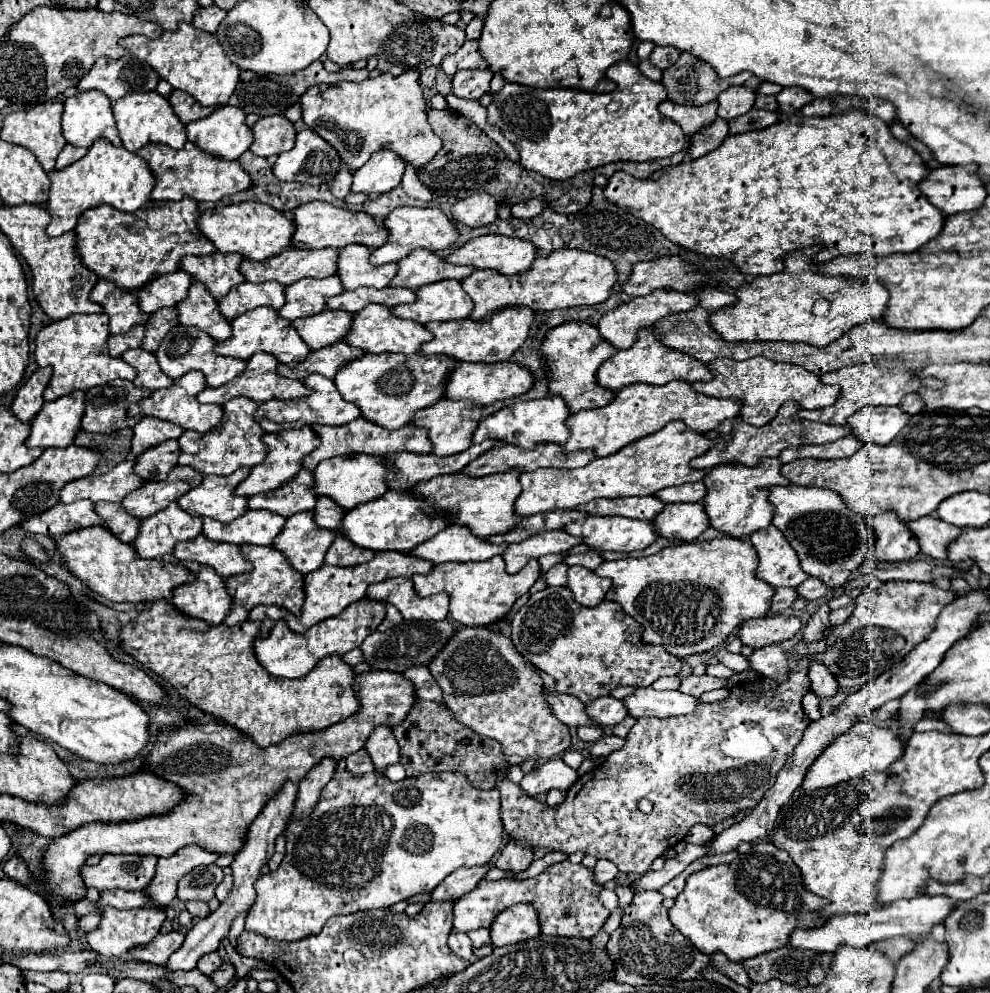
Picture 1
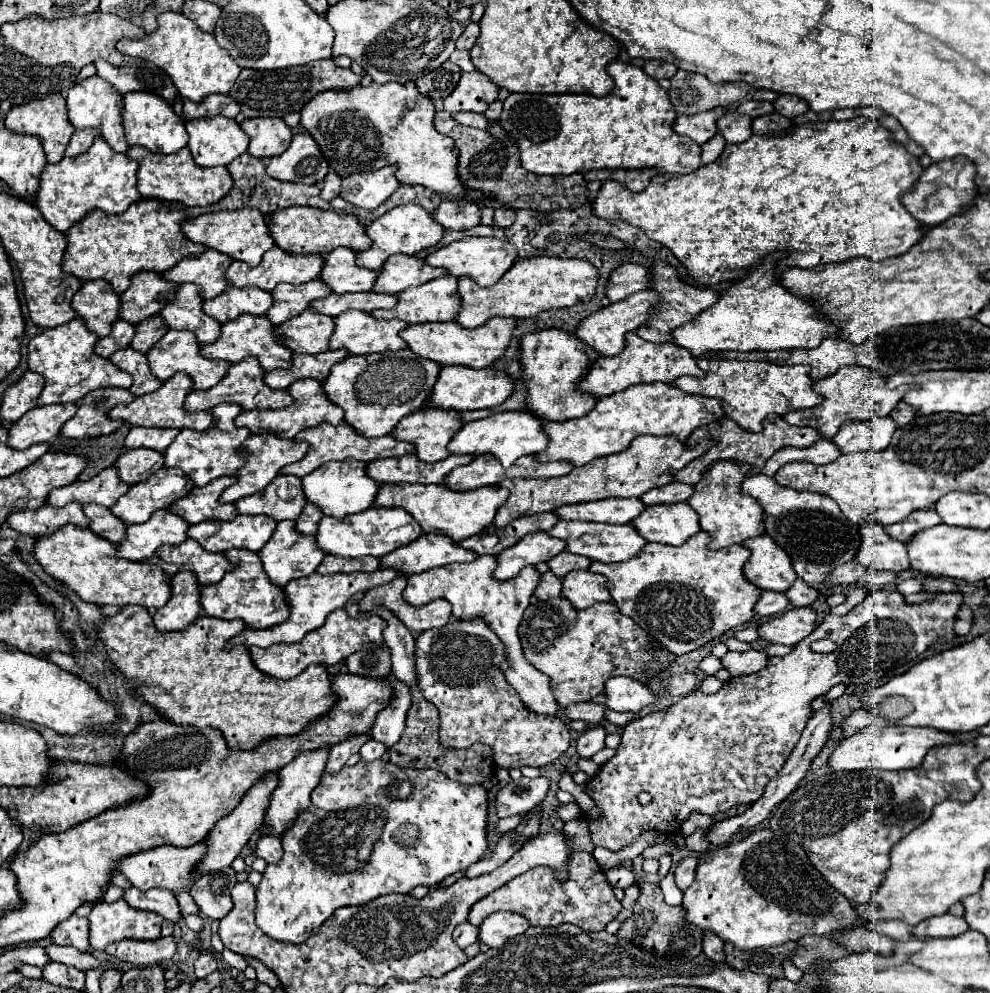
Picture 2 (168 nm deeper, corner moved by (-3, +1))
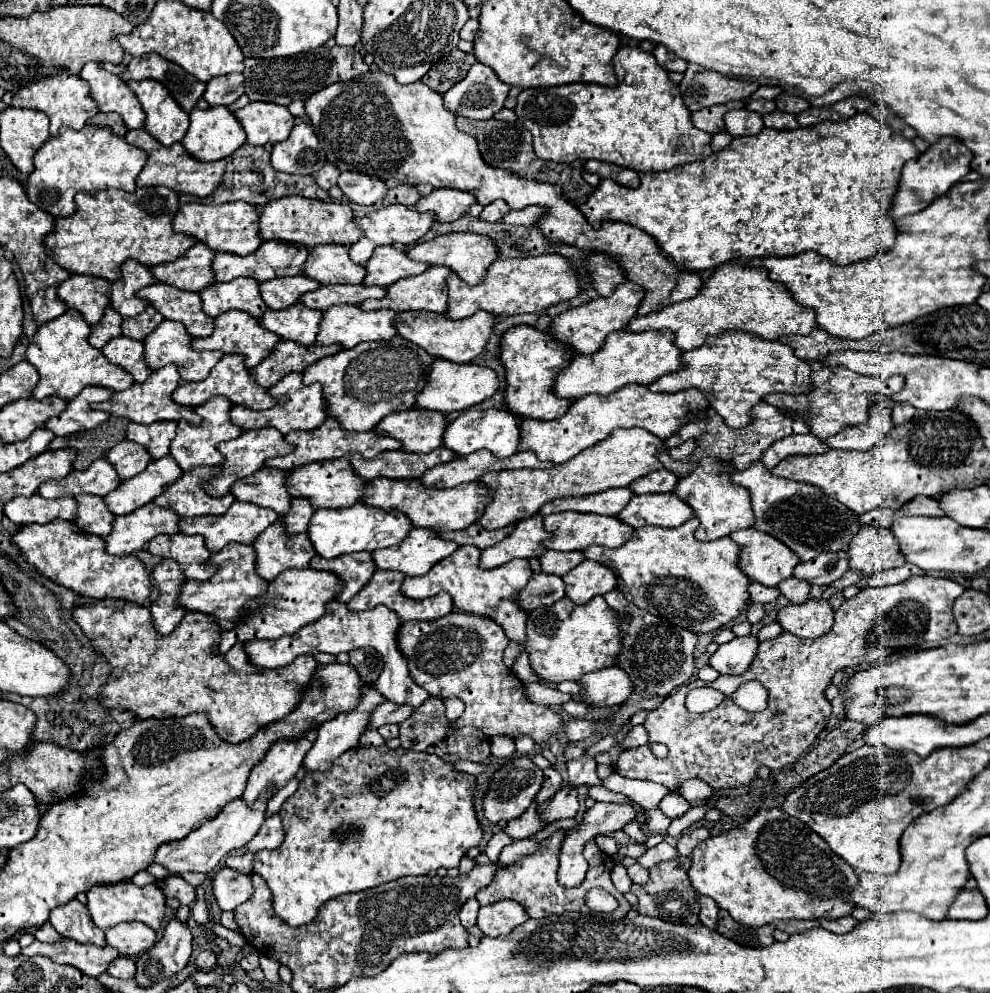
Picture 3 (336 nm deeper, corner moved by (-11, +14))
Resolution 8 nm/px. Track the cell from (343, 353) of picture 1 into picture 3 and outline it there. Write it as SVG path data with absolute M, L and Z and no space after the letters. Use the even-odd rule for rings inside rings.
M281 340L271 356L261 362L261 366L255 366L253 378L259 386L271 388L275 382L279 382L289 372L303 372L313 362L319 362L325 356L333 356L341 352L343 346L331 344L331 346L301 346L297 342Z

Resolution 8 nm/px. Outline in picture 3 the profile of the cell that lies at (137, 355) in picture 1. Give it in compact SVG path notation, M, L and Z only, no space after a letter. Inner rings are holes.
M119 336L113 338L105 348L103 354L109 358L109 362L123 366L127 372L133 374L135 382L145 382L151 374L151 368L145 362L145 348L143 342Z

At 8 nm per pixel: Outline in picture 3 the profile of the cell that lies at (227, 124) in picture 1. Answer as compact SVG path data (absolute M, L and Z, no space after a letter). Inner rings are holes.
M227 106L191 110L191 126L183 138L183 146L197 160L211 162L233 154L245 144L245 130Z

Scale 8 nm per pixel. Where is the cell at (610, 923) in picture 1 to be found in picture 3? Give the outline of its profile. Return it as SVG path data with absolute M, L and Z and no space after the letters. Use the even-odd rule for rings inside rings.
M641 864L629 866L627 872L629 872L629 876L631 876L631 880L633 880L635 884L647 884L647 882L649 882L649 870L643 868Z

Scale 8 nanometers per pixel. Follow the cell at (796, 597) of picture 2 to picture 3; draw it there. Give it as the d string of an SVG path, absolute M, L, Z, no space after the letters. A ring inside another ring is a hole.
M787 578L785 582L779 582L777 588L781 590L783 596L789 598L789 602L805 602L809 598L809 592L811 592L811 586L807 582L801 582L797 578Z

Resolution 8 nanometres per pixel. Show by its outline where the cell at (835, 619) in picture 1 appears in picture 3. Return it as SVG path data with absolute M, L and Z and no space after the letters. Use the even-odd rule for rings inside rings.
M905 564L905 566L901 566L901 568L893 568L893 570L887 570L887 572L881 572L881 574L875 574L875 576L871 576L871 578L867 580L867 584L865 584L865 586L897 584L897 582L903 582L903 580L907 580L907 578L909 578L909 576L913 576L913 574L919 574L919 576L923 576L925 572L923 572L923 570L919 570L919 568L915 568L915 566L909 566L909 564Z

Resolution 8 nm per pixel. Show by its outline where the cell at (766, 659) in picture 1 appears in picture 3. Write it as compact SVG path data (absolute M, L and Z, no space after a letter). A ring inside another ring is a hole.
M747 636L747 638L733 638L727 644L721 644L717 648L717 652L711 656L709 664L721 672L721 674L743 674L753 658L757 656L757 646L759 640L755 636Z

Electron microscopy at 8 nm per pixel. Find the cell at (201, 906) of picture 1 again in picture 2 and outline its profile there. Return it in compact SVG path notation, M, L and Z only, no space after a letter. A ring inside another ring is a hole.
M189 891L177 893L177 901L179 901L179 907L181 907L183 915L197 915L197 905L193 903L193 897L189 895Z

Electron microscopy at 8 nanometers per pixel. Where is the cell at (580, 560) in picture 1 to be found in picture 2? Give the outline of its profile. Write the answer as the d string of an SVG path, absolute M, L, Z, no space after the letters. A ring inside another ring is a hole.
M561 551L561 553L555 555L547 565L549 565L549 569L561 579L563 575L567 575L567 573L573 571L573 569L587 569L589 563L591 563L591 561L585 559L585 557L579 557L579 555Z

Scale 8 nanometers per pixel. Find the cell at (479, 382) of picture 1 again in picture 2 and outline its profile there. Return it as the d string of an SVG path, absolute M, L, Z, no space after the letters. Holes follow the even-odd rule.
M443 367L425 407L453 409L453 411L489 409L501 405L511 393L513 393L513 381L503 371L491 367L485 367L485 371L465 371L465 367Z

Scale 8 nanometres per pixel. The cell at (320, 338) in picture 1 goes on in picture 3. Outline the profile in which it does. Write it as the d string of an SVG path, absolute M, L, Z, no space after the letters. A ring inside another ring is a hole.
M301 302L285 308L285 310L267 310L259 324L269 332L275 332L283 340L301 342L305 346L313 346L319 322L323 318L323 310L309 310L301 306Z

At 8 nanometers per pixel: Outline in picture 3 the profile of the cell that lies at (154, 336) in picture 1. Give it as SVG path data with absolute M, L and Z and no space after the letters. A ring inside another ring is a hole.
M147 306L139 316L127 318L123 322L123 334L133 340L145 340L159 326L161 320L163 320L161 312L153 306Z

